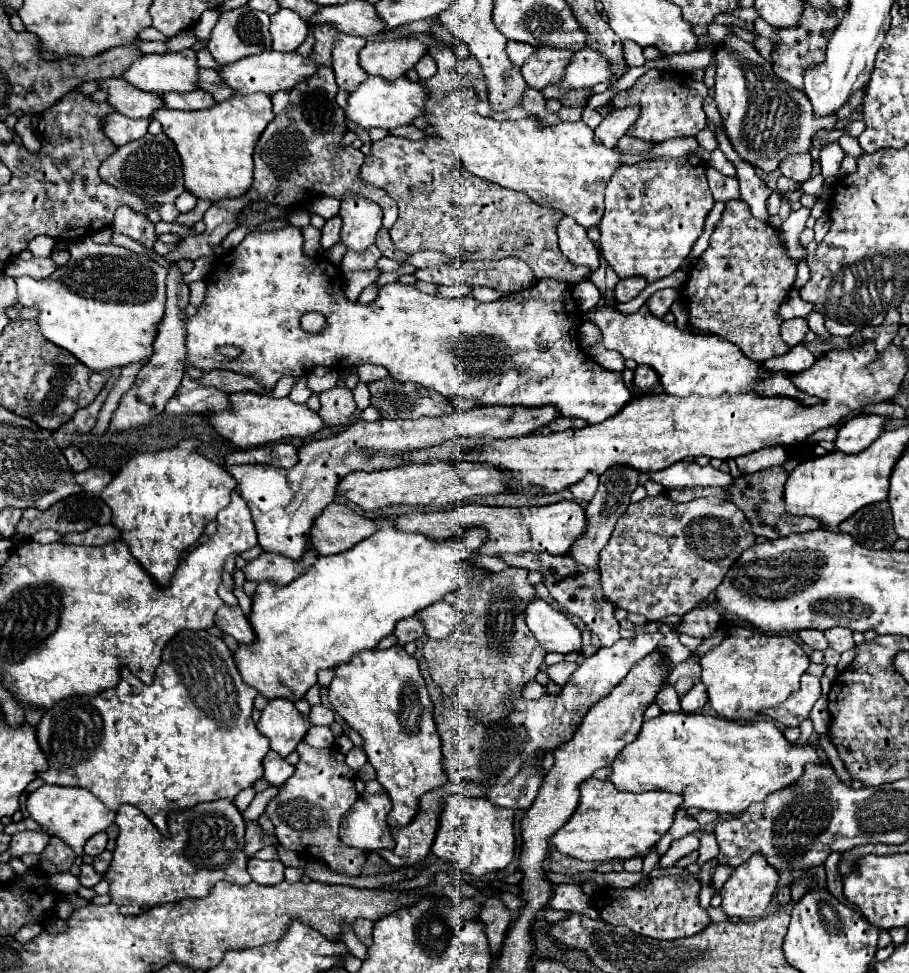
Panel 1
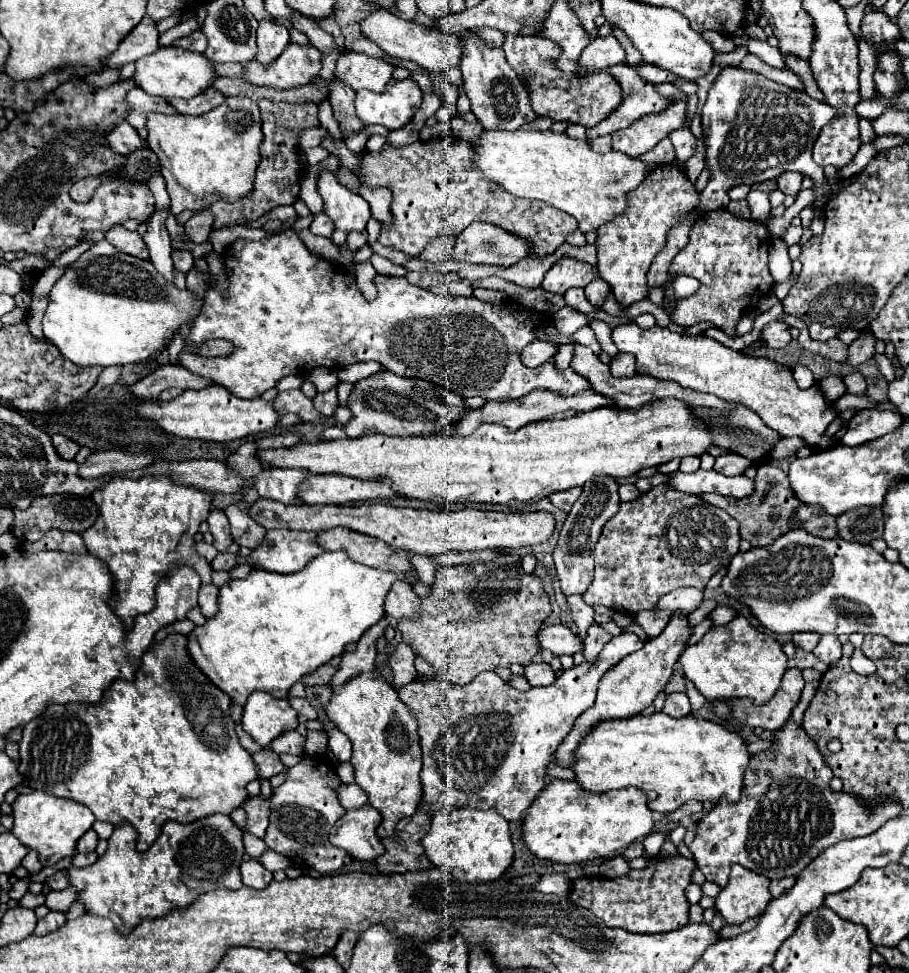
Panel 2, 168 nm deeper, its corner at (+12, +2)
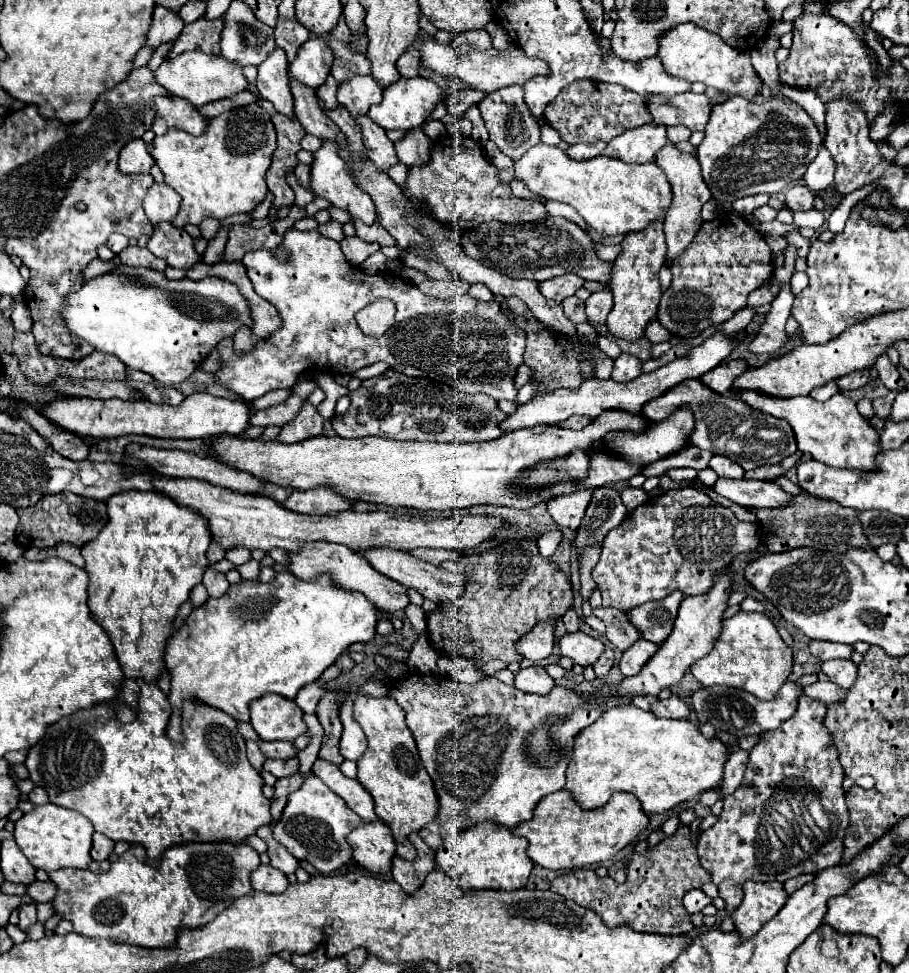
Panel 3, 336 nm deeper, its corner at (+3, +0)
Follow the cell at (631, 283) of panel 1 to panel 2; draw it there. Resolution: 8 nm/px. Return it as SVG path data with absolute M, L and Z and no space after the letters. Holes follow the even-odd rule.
M596 276L584 290L586 290L586 298L588 298L594 306L602 306L604 300L608 298L608 294L610 294L608 282L602 282L600 276Z

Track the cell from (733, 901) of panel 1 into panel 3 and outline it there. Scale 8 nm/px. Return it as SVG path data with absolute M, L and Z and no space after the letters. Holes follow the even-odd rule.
M747 882L745 898L737 912L733 912L735 928L745 940L753 938L765 922L769 922L787 902L789 894L781 882Z

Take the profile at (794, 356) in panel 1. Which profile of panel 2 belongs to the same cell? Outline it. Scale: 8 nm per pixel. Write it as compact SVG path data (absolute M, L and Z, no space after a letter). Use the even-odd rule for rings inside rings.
M796 364L796 366L792 368L792 374L794 374L794 380L796 380L796 384L798 384L800 388L810 388L810 386L814 386L814 376L812 376L812 372L810 372L806 366Z

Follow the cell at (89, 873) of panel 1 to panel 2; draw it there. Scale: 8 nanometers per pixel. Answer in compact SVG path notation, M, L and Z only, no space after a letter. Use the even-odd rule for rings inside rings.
M58 870L54 876L50 876L48 880L48 886L52 888L52 890L64 890L66 886L68 886L68 872L66 870Z

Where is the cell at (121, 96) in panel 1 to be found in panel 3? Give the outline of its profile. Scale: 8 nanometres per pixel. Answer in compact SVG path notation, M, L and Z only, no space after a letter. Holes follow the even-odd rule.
M159 96L155 104L157 104L157 116L151 128L155 134L165 134L169 128L179 128L185 130L187 134L201 136L209 126L209 118L201 116L199 110L187 100Z

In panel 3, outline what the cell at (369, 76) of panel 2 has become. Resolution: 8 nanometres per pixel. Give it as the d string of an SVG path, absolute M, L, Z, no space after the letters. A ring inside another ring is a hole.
M355 76L353 80L339 86L337 100L353 116L365 116L369 106L381 102L383 88L373 80L373 76Z

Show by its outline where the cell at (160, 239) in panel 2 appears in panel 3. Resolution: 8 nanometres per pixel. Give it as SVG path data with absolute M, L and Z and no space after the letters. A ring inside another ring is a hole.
M155 182L149 188L143 208L145 208L145 214L149 216L149 220L153 224L157 224L159 220L171 220L179 212L179 204L181 204L179 194L169 184Z

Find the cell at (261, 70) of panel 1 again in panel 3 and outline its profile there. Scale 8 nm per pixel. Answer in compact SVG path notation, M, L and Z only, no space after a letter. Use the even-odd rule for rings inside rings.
M311 36L297 52L297 58L291 62L291 76L299 82L305 82L311 88L319 88L331 72L335 52L327 44L325 36Z

